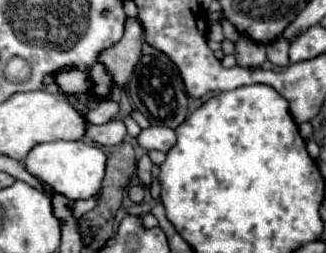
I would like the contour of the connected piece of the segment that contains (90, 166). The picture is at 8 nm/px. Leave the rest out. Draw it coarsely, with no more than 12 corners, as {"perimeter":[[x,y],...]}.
{"perimeter":[[91,142],[37,144],[23,162],[67,200],[101,190],[105,154]]}

